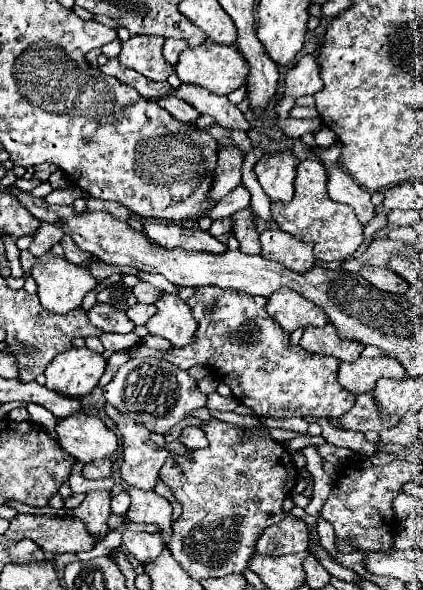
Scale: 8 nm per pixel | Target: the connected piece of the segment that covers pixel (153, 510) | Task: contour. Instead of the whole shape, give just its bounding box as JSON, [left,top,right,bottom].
[126,486,172,532]

